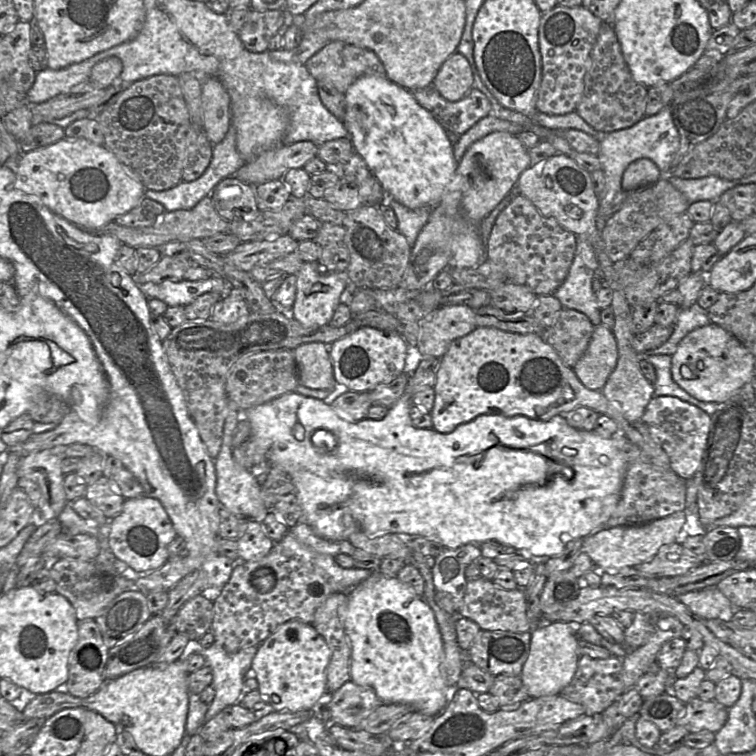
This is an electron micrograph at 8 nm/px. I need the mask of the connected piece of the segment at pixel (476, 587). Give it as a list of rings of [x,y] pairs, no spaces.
[[[479,577],[467,582],[458,617],[473,621],[484,631],[531,632],[535,625],[527,617],[526,604],[524,589],[504,590],[492,581]]]

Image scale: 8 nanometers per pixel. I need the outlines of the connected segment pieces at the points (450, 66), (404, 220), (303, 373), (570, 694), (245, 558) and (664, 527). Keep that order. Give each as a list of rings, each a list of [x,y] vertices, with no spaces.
[[[455,52],[439,68],[432,86],[448,101],[455,102],[471,90],[473,75],[465,56]]]
[[[387,195],[386,199],[397,218],[397,231],[405,237],[408,244],[412,247],[418,234],[427,223],[434,206],[423,206],[417,209],[410,209]]]
[[[309,342],[294,349],[299,385],[323,390],[332,390],[338,385],[334,378],[329,345],[331,344]]]
[[[611,655],[607,659],[579,657],[578,665],[571,682],[561,691],[565,699],[581,705],[586,715],[602,714],[624,693],[622,659]]]
[[[248,520],[237,543],[240,562],[257,561],[267,555],[274,545],[263,532],[262,525],[254,520]]]
[[[679,511],[645,524],[616,526],[595,532],[584,538],[581,552],[585,552],[602,570],[637,567],[653,558],[663,546],[679,542],[686,532],[686,514]]]

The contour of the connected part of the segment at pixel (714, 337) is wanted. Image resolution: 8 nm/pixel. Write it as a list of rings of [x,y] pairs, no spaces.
[[[713,323],[689,332],[671,357],[673,381],[702,402],[724,402],[750,381],[755,369],[752,352],[732,334]]]

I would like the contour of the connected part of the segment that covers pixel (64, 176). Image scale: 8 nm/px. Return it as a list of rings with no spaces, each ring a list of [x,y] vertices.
[[[67,138],[35,149],[20,156],[15,164],[15,189],[36,197],[53,213],[80,228],[98,229],[136,207],[145,197],[145,187],[104,145],[94,144],[84,138]]]

